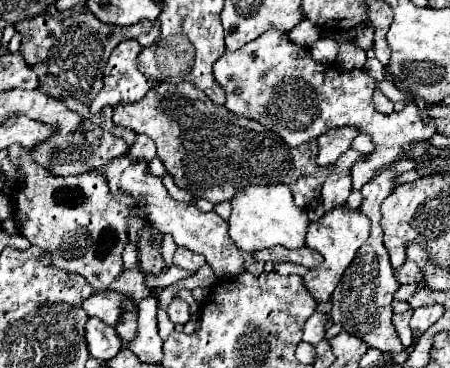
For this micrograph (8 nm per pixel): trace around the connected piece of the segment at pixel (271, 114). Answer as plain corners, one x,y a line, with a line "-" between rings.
270,30
236,52
224,52
214,64
214,76
226,90
226,108
238,116
252,118
284,138
288,146
300,146
338,126
356,126
374,138
376,150
366,162
351,167
354,190
360,190
374,174
398,160
404,146
426,140
434,134
434,124
420,120
418,106
408,102
402,112
380,114
374,108
372,94
376,80
366,70
340,70
332,64
316,62
310,50
290,42
288,34

